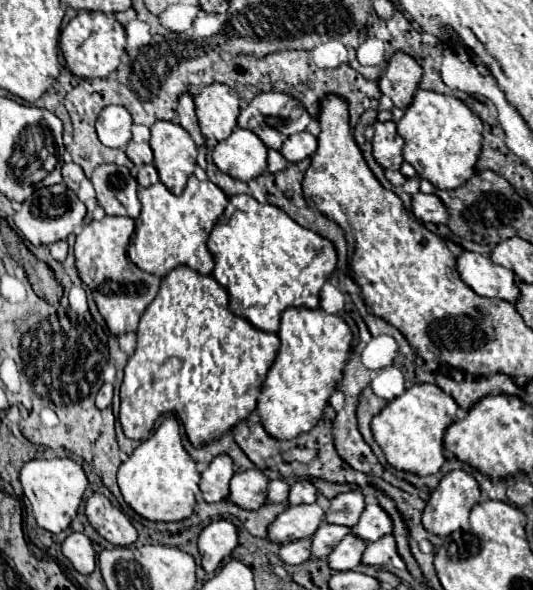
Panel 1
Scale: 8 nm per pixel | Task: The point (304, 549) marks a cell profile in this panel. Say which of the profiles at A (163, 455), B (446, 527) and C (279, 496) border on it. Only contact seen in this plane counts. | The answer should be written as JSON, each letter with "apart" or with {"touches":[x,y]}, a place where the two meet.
{"A":"apart","B":"apart","C":"apart"}

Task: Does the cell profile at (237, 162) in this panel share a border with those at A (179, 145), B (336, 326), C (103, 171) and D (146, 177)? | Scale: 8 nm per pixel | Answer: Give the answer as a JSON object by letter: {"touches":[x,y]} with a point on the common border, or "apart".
{"A":"apart","B":"apart","C":"apart","D":"apart"}

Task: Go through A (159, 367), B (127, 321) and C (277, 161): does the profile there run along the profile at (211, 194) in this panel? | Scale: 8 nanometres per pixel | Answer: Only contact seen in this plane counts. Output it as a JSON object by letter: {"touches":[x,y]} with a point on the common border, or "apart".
{"A":{"touches":[190,268]},"B":{"touches":[133,260]},"C":"apart"}

